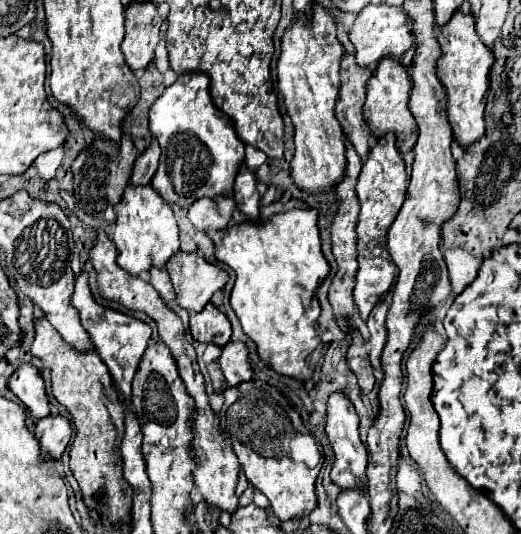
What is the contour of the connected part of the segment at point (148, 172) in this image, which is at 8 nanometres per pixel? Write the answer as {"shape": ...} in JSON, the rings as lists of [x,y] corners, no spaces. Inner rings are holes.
{"shape":[[[151,140],[149,148],[139,154],[139,158],[133,166],[131,184],[149,184],[157,170],[157,164],[159,164],[159,144],[155,140]]]}

